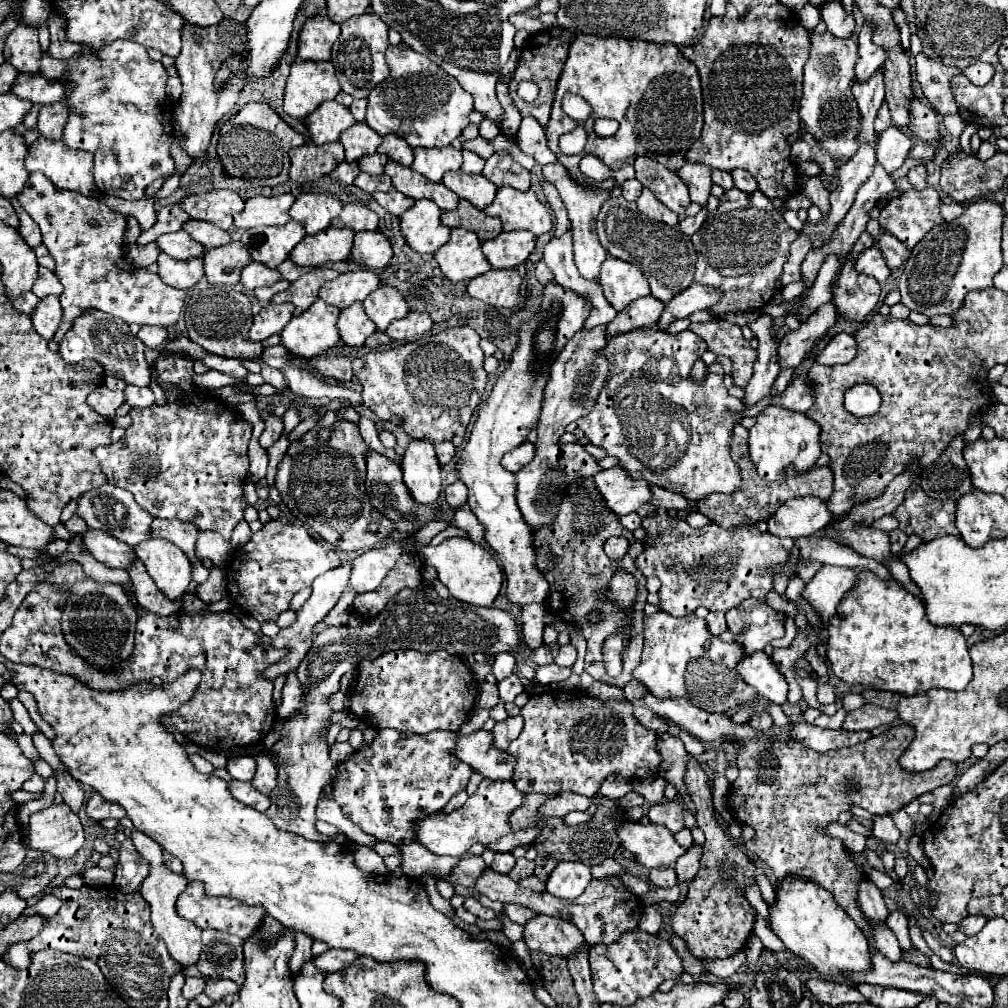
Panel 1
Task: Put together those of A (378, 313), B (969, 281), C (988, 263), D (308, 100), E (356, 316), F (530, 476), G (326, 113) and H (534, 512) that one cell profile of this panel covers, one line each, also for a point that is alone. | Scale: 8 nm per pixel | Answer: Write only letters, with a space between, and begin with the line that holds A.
A
B C
D
E
F H
G

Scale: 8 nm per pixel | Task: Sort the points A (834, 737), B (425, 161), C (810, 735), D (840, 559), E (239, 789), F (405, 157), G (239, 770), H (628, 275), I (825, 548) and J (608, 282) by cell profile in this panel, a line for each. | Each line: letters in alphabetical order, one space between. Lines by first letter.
A C
B
D I
E
F
G
H J

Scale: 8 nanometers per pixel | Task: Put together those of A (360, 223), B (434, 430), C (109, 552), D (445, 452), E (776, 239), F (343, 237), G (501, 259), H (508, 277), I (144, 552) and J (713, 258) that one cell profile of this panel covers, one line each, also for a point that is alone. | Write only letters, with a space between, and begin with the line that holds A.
A
B
C
D
E J
F
G
H
I

